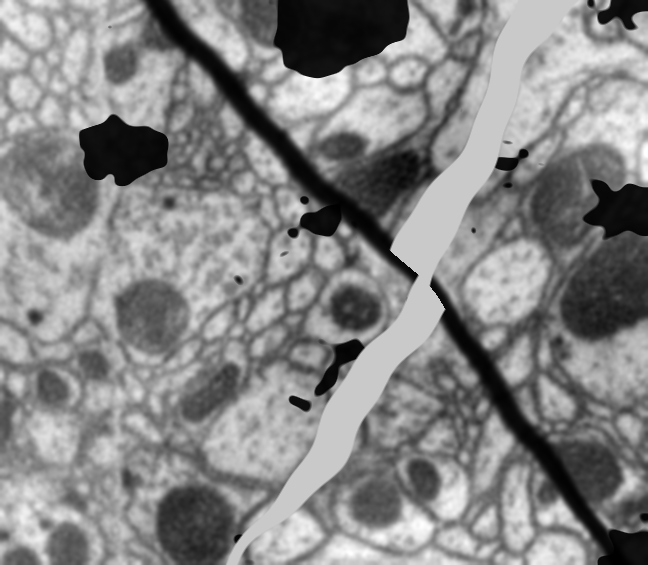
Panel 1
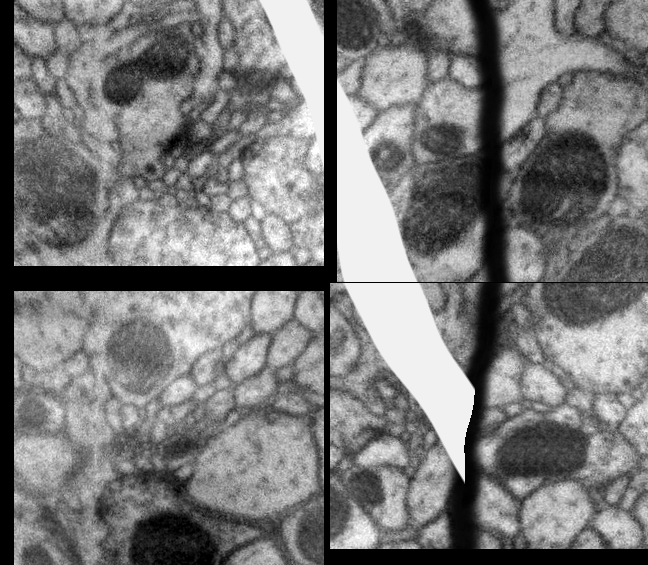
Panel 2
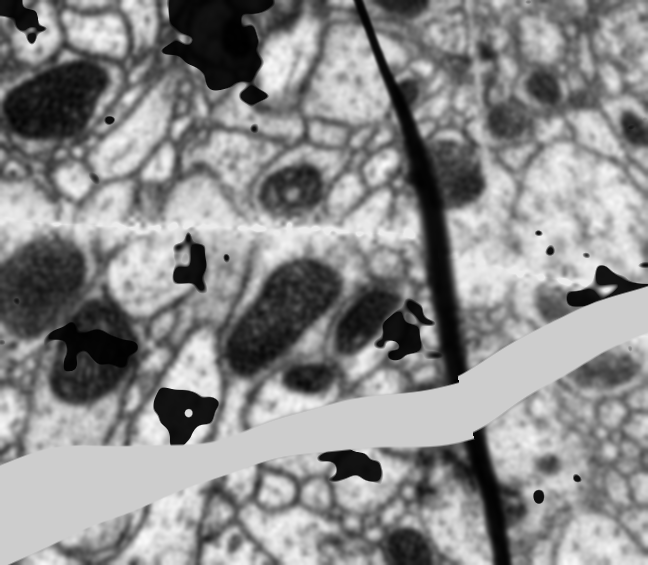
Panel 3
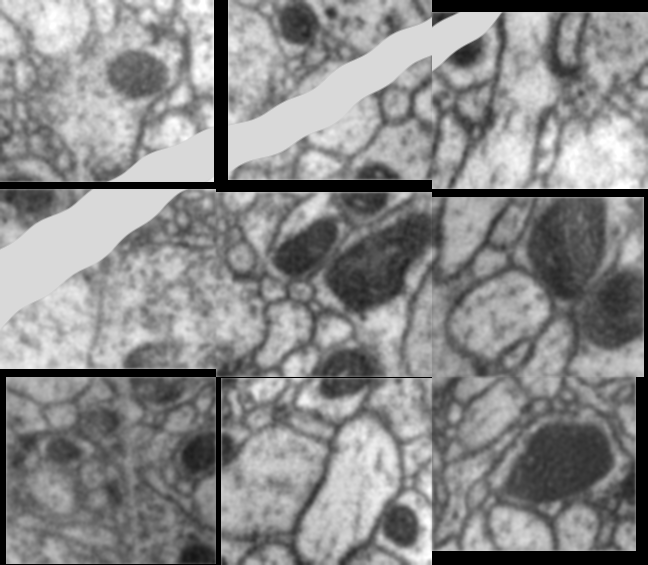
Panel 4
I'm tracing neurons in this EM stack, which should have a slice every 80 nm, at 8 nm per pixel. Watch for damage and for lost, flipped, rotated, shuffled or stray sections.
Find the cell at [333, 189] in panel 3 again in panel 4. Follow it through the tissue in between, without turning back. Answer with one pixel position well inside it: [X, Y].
[304, 363]

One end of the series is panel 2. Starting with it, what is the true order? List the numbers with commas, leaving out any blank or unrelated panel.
2, 1, 3, 4

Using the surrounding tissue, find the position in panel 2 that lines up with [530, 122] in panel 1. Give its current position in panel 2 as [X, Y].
[510, 121]

